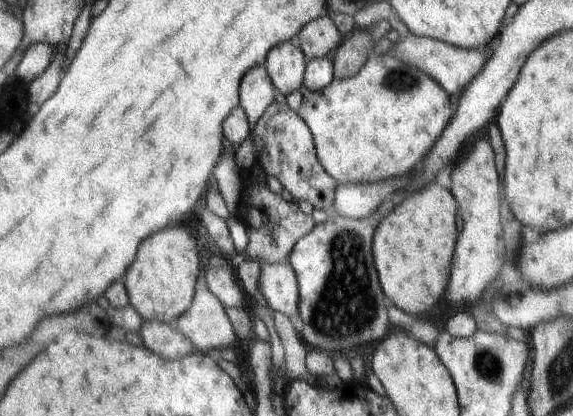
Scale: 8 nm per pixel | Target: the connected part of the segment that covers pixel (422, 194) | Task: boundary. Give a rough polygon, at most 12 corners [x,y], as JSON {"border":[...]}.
{"border":[[435,181],[381,222],[376,263],[394,305],[443,300],[457,204]]}

